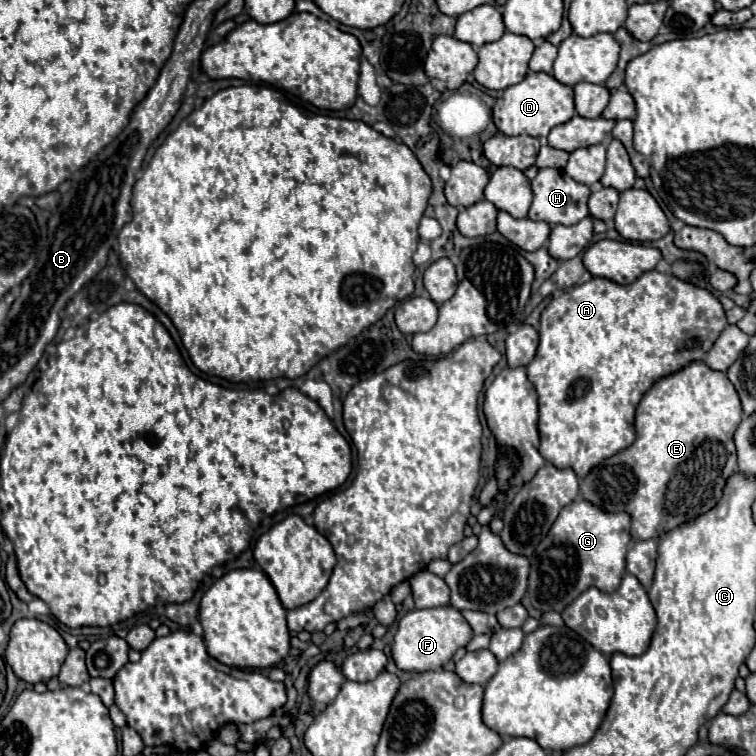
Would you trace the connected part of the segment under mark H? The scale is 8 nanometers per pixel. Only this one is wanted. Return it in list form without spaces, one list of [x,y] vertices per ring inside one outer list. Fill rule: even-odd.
[[[539,169],[537,177],[531,181],[533,187],[533,203],[529,209],[529,219],[533,221],[545,221],[549,225],[575,225],[577,221],[589,217],[587,199],[591,195],[591,189],[583,183],[573,181],[565,171],[561,169]]]

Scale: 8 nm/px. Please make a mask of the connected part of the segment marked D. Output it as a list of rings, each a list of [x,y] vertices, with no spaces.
[[[529,71],[521,83],[507,87],[503,97],[497,99],[493,107],[493,123],[503,135],[525,133],[537,139],[545,139],[553,127],[567,123],[573,115],[575,115],[573,89],[559,83],[549,73],[533,73],[533,71]]]

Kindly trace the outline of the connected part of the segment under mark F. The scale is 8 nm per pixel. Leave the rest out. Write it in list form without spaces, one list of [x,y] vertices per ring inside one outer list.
[[[453,605],[435,607],[435,609],[413,609],[399,619],[395,643],[393,643],[393,661],[403,671],[431,671],[443,667],[451,661],[453,653],[459,647],[465,647],[473,637],[473,629],[465,623],[461,611]]]

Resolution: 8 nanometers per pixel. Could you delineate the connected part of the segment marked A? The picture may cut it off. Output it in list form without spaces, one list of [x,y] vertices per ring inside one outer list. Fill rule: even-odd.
[[[647,271],[645,275],[641,275],[637,281],[633,281],[631,285],[619,285],[613,283],[609,279],[601,279],[601,277],[593,277],[591,281],[583,283],[583,285],[575,285],[571,289],[567,289],[565,293],[561,293],[559,297],[555,297],[541,313],[541,327],[539,327],[539,349],[535,359],[527,365],[527,377],[533,383],[537,395],[539,395],[539,435],[541,435],[541,445],[539,445],[539,453],[553,463],[559,469],[573,469],[577,473],[577,477],[585,477],[591,467],[599,465],[603,459],[619,453],[621,449],[627,449],[633,441],[635,441],[635,409],[639,405],[639,399],[645,395],[645,391],[649,391],[649,387],[653,383],[657,383],[659,379],[673,375],[677,371],[681,371],[683,367],[687,367],[693,361],[703,361],[703,357],[707,355],[707,351],[713,347],[713,343],[717,341],[717,335],[721,335],[721,331],[727,327],[727,317],[725,317],[725,309],[721,305],[721,301],[703,287],[693,287],[691,283],[685,283],[683,279],[677,279],[675,275],[661,275],[657,271]]]

